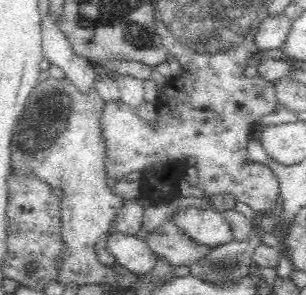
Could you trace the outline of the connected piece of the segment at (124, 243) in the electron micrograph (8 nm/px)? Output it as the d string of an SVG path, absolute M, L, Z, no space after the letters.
M116 231L108 237L106 245L106 250L110 255L114 256L116 264L125 267L133 274L146 275L146 273L154 271L158 265L159 257L147 247L144 239L140 239L140 237L136 238L136 236Z

